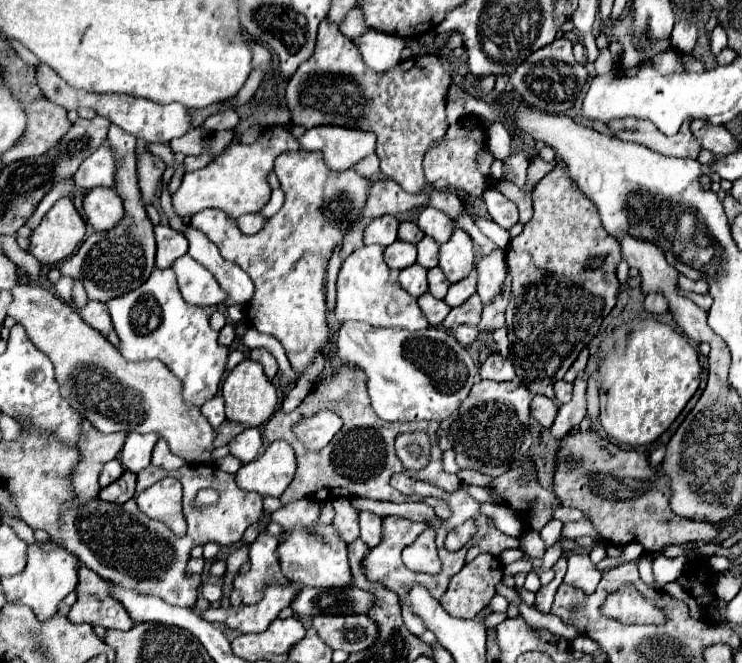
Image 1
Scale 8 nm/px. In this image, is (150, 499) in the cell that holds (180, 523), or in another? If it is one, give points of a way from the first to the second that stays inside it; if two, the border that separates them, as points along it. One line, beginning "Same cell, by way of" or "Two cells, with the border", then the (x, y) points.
Same cell, by way of (166, 506)

